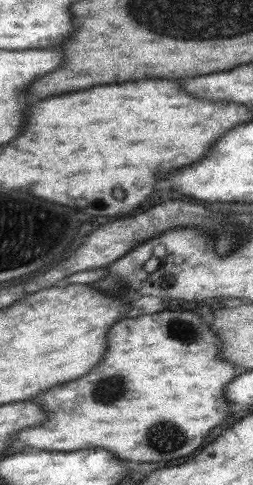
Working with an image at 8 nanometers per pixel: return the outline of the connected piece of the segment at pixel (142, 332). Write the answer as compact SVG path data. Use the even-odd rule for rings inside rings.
M158 312L158 314L144 314L138 318L126 318L124 322L118 322L112 328L112 334L108 334L108 354L104 354L104 362L100 362L100 366L96 366L96 370L92 370L92 374L86 374L84 378L78 378L76 382L68 382L64 386L52 388L52 390L44 390L38 393L42 394L42 398L38 398L38 402L44 402L44 410L48 410L48 422L44 422L44 426L36 426L36 428L28 428L24 430L24 434L20 434L18 440L24 440L28 446L32 448L40 448L40 450L54 450L54 452L68 452L68 450L84 450L84 448L104 448L104 450L112 450L112 454L116 454L116 458L124 458L124 460L136 460L136 462L168 462L180 456L188 456L192 450L198 448L198 440L204 440L208 436L208 432L212 430L212 426L220 424L226 416L228 416L228 400L224 398L224 386L228 384L228 380L232 380L236 376L234 366L220 360L218 356L218 346L220 342L218 336L214 336L208 328L208 324L204 324L200 320L198 314L194 312Z

